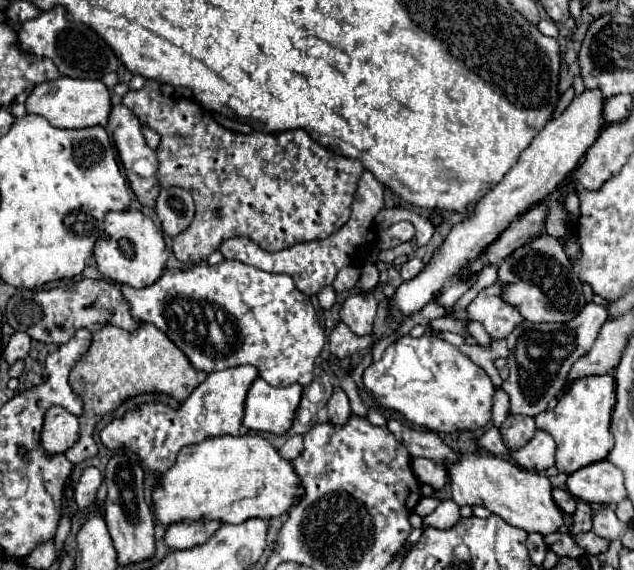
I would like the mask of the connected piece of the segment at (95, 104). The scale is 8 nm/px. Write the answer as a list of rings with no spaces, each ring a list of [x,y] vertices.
[[[62,76],[52,82],[38,84],[26,100],[26,110],[30,114],[44,116],[56,128],[88,128],[88,126],[106,126],[112,110],[110,92],[100,80],[76,80]]]

